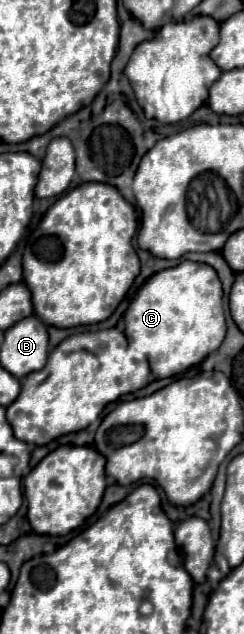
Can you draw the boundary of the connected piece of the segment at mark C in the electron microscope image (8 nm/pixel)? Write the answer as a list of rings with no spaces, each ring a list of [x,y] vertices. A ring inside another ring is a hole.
[[[182,261],[176,267],[158,271],[142,285],[124,313],[124,321],[124,333],[130,339],[128,347],[150,363],[156,377],[184,373],[216,351],[226,337],[220,279],[210,265],[194,261]],[[190,337],[196,339],[192,339],[194,345],[190,345]]]

